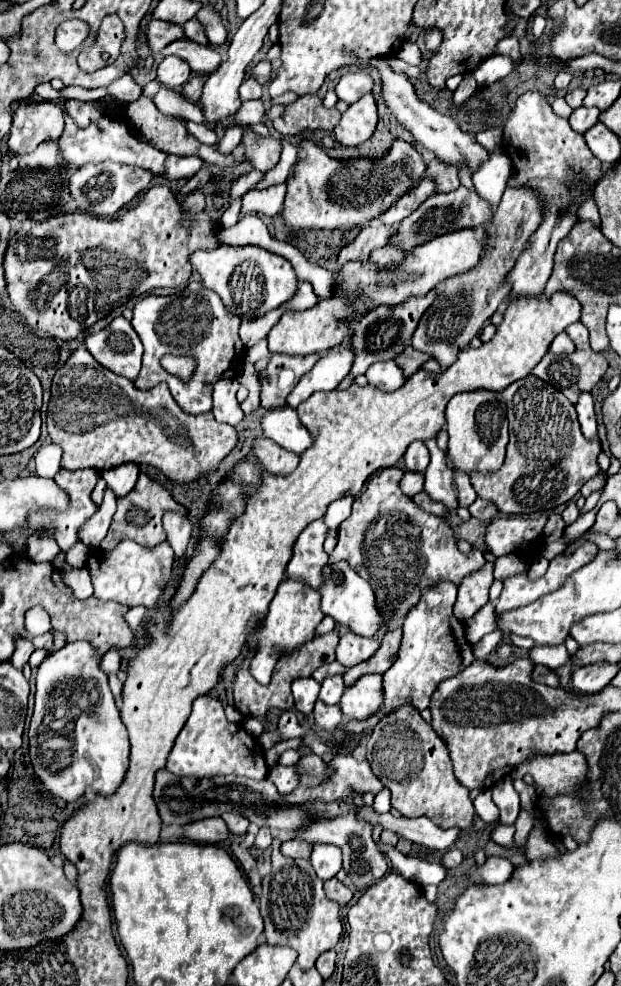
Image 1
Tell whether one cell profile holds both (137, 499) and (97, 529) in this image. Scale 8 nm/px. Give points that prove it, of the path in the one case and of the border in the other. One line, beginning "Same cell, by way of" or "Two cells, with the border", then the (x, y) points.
Two cells, with the border (100, 548), (100, 544), (103, 542), (103, 539), (105, 539), (107, 533), (109, 532), (113, 517), (116, 513), (118, 500)

